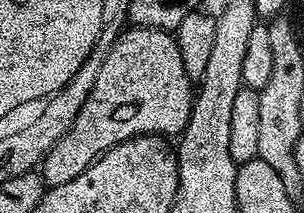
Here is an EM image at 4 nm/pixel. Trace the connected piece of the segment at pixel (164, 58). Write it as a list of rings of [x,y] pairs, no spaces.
[[[129,26],[99,66],[99,78],[71,126],[41,160],[39,171],[49,188],[79,178],[107,150],[136,136],[180,134],[193,113],[194,81],[189,79],[177,38],[162,28]]]

